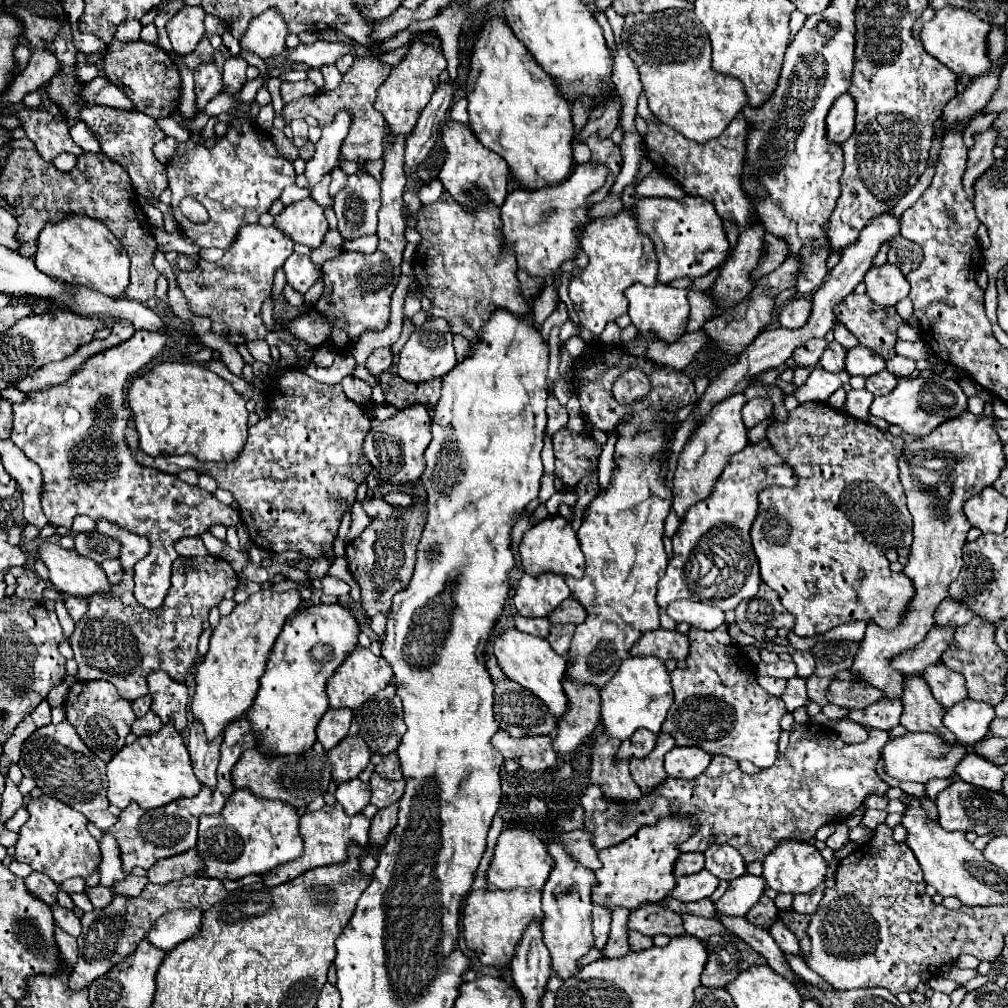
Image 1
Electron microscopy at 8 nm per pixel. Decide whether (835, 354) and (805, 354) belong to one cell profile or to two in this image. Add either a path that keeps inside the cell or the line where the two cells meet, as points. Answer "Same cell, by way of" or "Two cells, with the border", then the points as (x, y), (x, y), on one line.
Two cells, with the border (819, 366), (820, 359), (822, 358), (822, 355), (826, 352), (826, 347), (828, 347), (829, 343)

